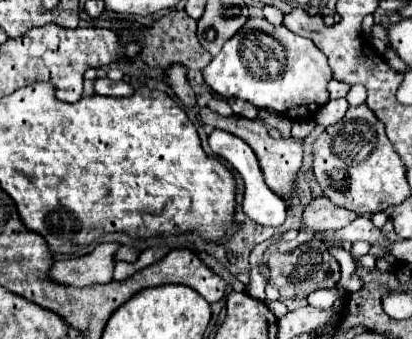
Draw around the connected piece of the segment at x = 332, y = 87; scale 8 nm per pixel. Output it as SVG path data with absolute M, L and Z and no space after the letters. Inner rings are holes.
M333 79L333 81L329 81L327 89L329 89L329 99L339 99L339 97L345 97L345 95L347 95L347 91L349 91L349 85Z

